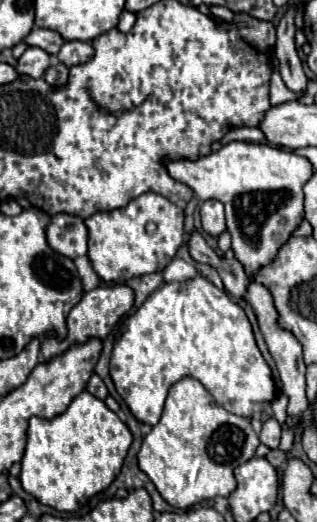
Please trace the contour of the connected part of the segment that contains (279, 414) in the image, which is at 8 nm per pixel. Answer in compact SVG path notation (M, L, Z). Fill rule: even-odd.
M283 394L277 395L274 401L270 403L272 405L272 417L280 423L280 427L286 427L286 419L288 419L286 403L288 403L288 399Z

